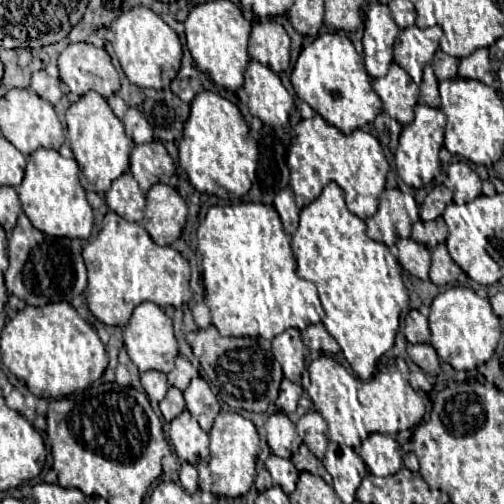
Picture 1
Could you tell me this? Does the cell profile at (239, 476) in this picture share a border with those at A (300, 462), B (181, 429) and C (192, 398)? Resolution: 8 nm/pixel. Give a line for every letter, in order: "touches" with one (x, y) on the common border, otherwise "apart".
A: apart
B: touches (209, 450)
C: touches (214, 421)

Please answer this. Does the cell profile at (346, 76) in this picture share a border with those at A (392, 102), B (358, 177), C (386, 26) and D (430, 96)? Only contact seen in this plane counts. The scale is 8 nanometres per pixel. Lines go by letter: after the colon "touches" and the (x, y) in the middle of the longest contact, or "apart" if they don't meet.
A: touches (377, 94)
B: touches (336, 127)
C: touches (366, 68)
D: apart

